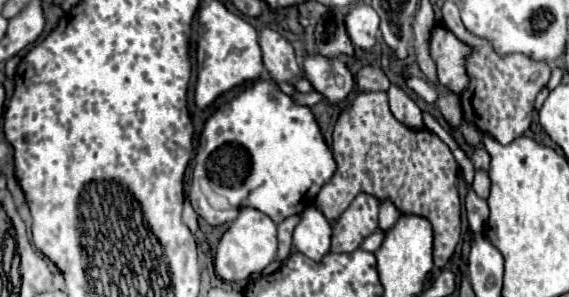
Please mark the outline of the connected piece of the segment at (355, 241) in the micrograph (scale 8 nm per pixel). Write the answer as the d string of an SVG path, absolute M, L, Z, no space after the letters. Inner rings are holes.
M358 194L344 214L334 222L332 252L354 252L366 236L378 228L378 200L368 194Z

